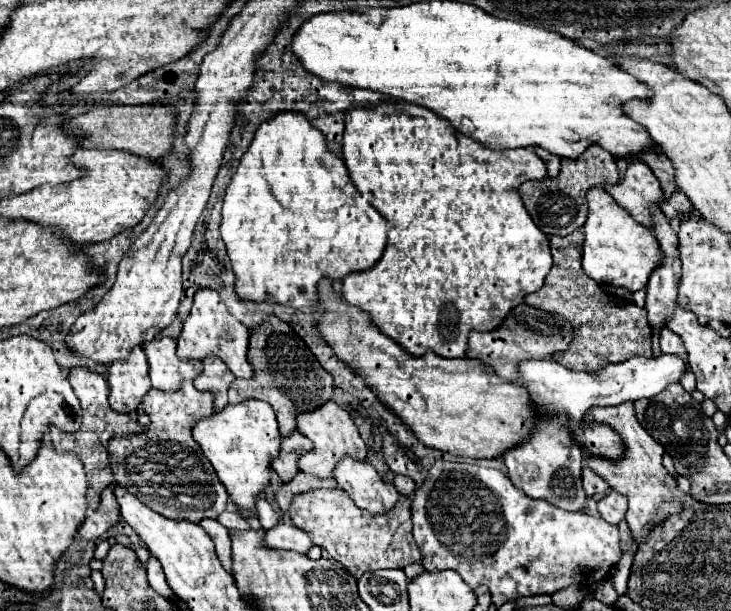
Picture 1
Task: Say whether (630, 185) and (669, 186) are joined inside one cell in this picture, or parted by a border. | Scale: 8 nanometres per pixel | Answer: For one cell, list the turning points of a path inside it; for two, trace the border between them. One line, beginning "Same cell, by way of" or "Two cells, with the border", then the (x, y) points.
Two cells, with the border (639, 158), (646, 165), (650, 166), (658, 181), (660, 181), (665, 198)

